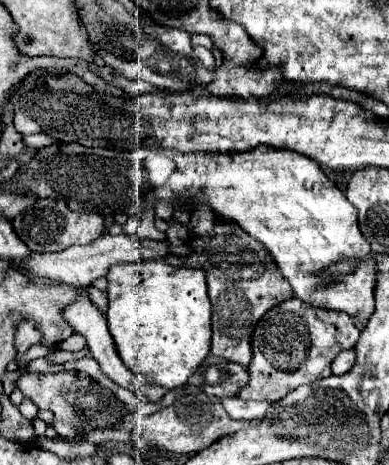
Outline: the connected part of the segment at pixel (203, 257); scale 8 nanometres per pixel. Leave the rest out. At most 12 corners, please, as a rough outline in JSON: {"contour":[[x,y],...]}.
{"contour":[[239,226],[191,238],[211,354],[249,368],[251,330],[293,296]]}

